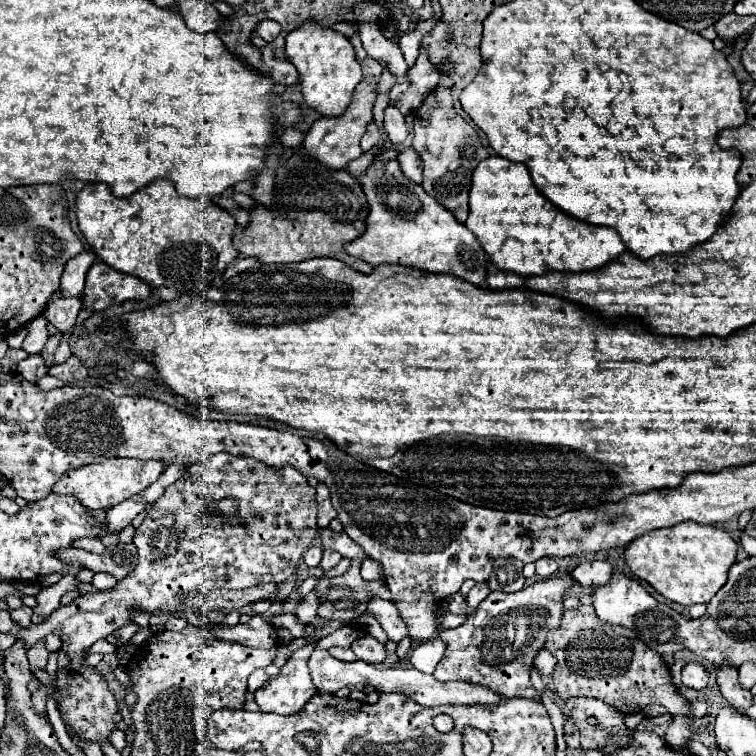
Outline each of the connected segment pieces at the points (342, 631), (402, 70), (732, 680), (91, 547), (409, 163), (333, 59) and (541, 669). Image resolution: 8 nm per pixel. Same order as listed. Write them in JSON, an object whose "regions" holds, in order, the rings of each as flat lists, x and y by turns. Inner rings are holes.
{"regions":[[[344,626,320,639,316,643,316,648,328,650,333,646,351,647,352,643,361,637,364,632,361,629,356,629,350,626]],[[368,23,358,25,358,33,360,33,366,53,396,77,396,85,390,91,390,95,394,95,394,97,390,97,390,101,392,103,398,101,402,97,402,93,406,93,410,87,410,81,406,79,408,65,404,61,404,53,400,49,398,41,386,39,384,33,380,31,380,27,368,25]],[[726,663,718,669,718,685,720,685,722,695,728,699,734,711,746,713,752,705,752,693,744,689,736,677,738,677,738,671,734,667,728,667]],[[78,539,74,543,74,547,82,547,82,549,88,549,92,553,104,553,106,551,106,547,102,545,100,539]],[[406,147,400,155,398,155,398,163,400,169,404,173,406,179,414,181,414,183,422,183,422,167,420,167,420,157,416,155,416,151,412,147]],[[308,19,298,29,288,33,286,53,300,73,306,103,326,117,342,115,350,103,352,91,364,79,350,39,330,27,322,27,314,19]],[[542,649,534,661,534,669,542,675,542,677,550,677,552,671,554,671,554,665,556,665,556,659,546,651]]]}

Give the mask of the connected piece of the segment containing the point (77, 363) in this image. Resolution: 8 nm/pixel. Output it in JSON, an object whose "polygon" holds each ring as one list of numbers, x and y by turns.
{"polygon":[[70,355,64,363,52,365,48,373,54,375,54,377,58,377,58,379,64,379,64,381,70,381,70,379,86,379,88,377,88,367,84,367,84,363,78,357]]}

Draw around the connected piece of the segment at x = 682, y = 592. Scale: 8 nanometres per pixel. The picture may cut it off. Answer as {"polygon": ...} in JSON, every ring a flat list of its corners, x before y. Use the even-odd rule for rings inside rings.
{"polygon":[[684,521,668,529,654,529,636,537,624,551,634,577,650,583,660,595,680,605,708,603,726,583,728,567,734,563,738,543,734,537,712,525]]}

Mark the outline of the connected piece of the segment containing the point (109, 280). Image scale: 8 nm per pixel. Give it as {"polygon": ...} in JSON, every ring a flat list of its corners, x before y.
{"polygon":[[94,263,86,273,86,285,80,295,82,309,86,311,104,311,116,303,130,299,148,299,152,287,138,277,124,275,106,263]]}

